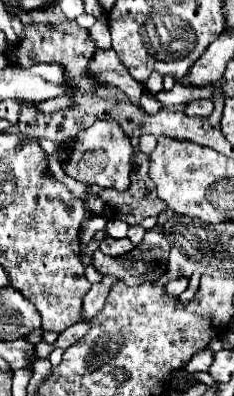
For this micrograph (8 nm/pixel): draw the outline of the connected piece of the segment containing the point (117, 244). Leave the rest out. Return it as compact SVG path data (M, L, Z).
M105 237L103 241L101 241L101 245L99 245L99 249L105 253L105 255L109 255L109 257L123 257L123 255L127 255L127 253L131 253L133 251L133 243L125 237L125 239L113 239L113 237Z

